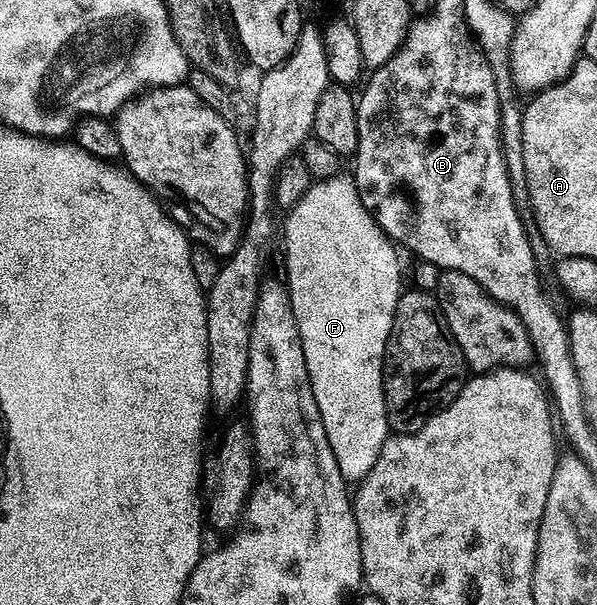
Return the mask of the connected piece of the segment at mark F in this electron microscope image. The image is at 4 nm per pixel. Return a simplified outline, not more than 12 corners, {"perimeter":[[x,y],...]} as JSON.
{"perimeter":[[353,178],[286,215],[312,397],[347,481],[391,434],[404,268]]}

